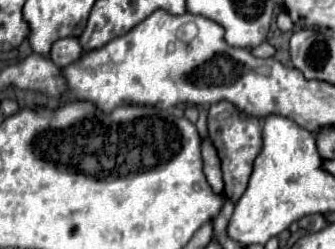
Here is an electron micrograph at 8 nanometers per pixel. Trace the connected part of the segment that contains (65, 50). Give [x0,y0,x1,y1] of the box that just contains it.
[50,38,84,68]

